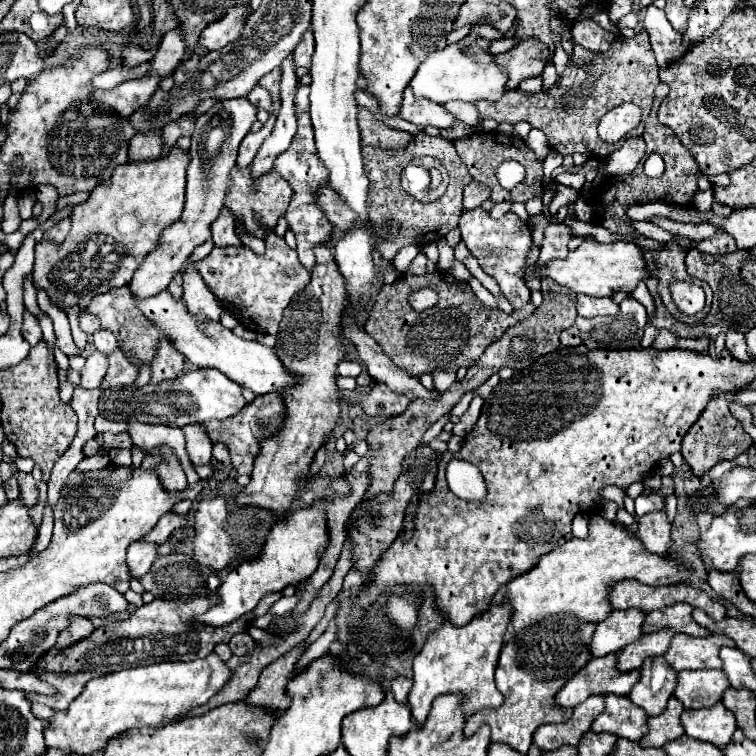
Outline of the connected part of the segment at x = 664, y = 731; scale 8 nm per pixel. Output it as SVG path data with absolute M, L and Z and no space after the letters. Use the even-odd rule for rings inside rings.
M674 696L668 700L666 710L660 716L652 716L648 718L648 734L640 740L640 744L644 748L654 746L654 748L662 748L666 742L676 740L684 734L684 728L680 724L680 714L682 714L684 706L680 704L680 700L676 700Z

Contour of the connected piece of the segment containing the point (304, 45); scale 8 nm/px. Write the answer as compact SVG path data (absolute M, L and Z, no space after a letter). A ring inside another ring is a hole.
M308 30L308 32L302 36L302 40L300 40L300 44L296 46L296 50L292 52L294 68L300 68L300 66L310 68L312 54L314 54L314 36L312 36L312 32Z

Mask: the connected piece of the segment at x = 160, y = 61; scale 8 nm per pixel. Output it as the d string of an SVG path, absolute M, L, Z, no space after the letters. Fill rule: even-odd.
M178 26L174 30L166 32L156 56L152 58L152 70L148 72L148 76L168 76L168 74L172 74L176 70L176 66L180 64L184 50L186 50L186 42L184 42L182 28Z

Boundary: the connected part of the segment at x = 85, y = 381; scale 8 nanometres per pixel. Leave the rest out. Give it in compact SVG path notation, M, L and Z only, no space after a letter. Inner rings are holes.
M94 352L88 360L86 360L86 366L82 368L80 372L80 388L84 390L94 390L94 388L100 388L100 382L104 378L108 370L108 360L104 354L100 352Z

